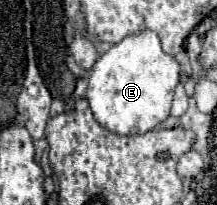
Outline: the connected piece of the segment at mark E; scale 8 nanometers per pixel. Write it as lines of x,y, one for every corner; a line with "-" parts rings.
145,30
111,46
91,68
87,100
101,126
121,136
145,134
169,118
175,86
179,84
179,62
161,50
157,34

